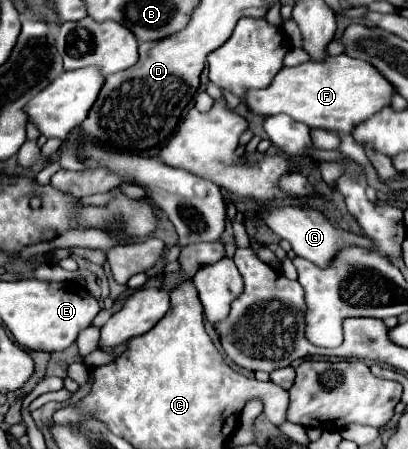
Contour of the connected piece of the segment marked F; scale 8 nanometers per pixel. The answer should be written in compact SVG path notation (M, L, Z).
M337 55L321 61L309 59L297 67L283 67L267 89L249 89L241 103L245 103L247 109L259 117L285 113L291 119L309 125L311 129L349 133L355 125L387 107L391 93L391 85L379 77L379 71L373 65L347 55Z

